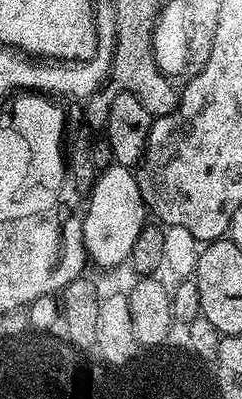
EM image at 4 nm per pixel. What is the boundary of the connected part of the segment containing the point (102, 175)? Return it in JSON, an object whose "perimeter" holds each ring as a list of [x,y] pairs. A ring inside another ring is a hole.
{"perimeter":[[[112,163],[111,167],[98,173],[87,199],[89,204],[83,214],[83,236],[88,257],[105,268],[117,266],[132,255],[135,239],[147,223],[145,200],[134,171]]]}

